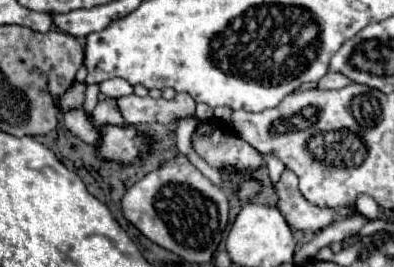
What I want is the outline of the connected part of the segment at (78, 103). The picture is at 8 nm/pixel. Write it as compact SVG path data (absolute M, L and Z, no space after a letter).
M74 82L74 84L70 86L70 90L58 100L58 106L60 106L62 110L68 110L68 108L82 108L84 90L86 90L86 84Z

